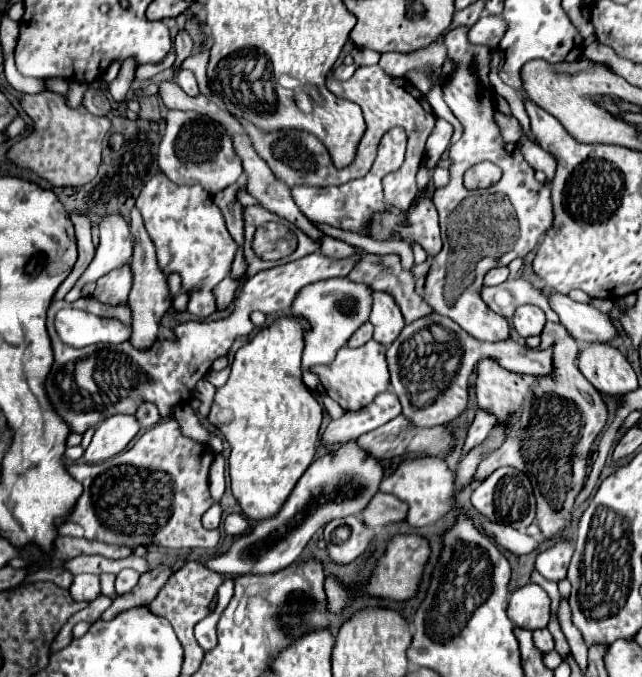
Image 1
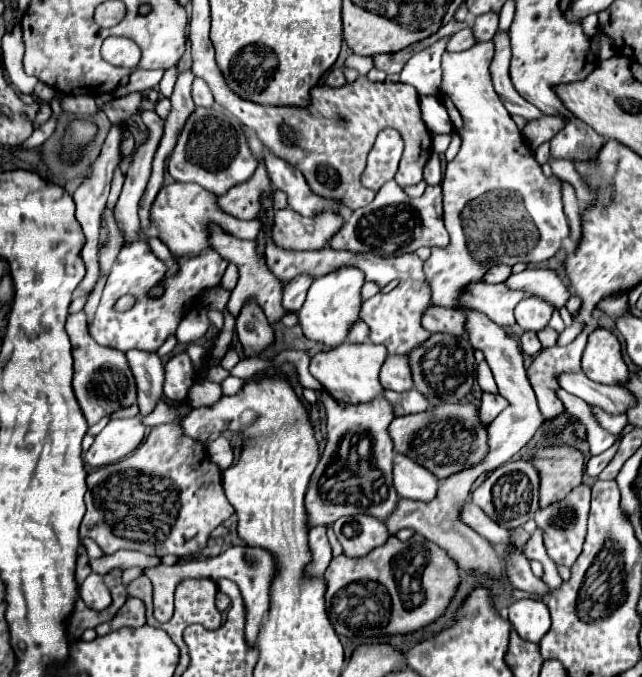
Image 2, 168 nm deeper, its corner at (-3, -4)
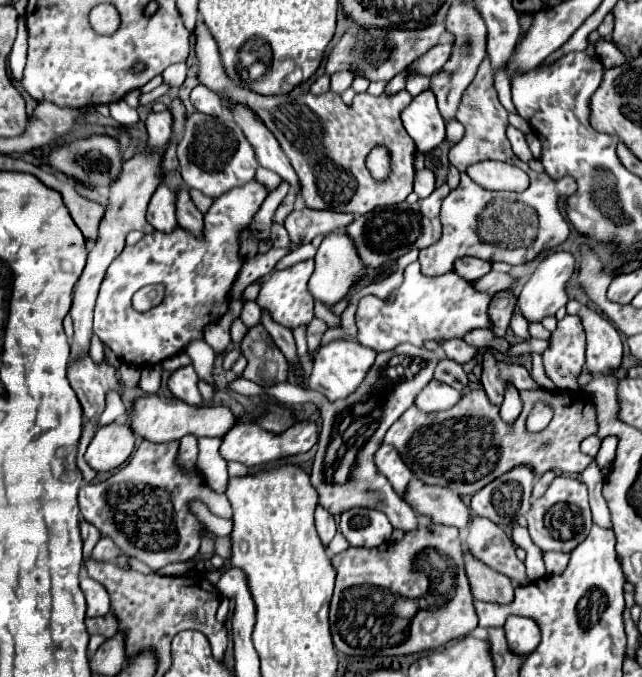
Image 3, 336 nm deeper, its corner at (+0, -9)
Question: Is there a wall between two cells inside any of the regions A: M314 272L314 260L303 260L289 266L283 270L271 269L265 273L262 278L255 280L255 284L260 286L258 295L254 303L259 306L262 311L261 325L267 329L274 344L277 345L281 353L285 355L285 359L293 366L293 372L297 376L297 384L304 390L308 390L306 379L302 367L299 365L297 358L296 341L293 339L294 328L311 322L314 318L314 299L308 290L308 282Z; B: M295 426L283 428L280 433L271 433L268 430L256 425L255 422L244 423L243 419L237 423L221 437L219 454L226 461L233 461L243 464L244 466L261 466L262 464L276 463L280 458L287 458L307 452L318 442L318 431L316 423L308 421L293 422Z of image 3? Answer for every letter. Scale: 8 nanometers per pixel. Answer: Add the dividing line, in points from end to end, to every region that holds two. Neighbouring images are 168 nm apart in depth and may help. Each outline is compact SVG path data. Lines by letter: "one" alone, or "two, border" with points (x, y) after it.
A: two, border (262, 311), (264, 310), (276, 323), (287, 327), (291, 331)
B: one

